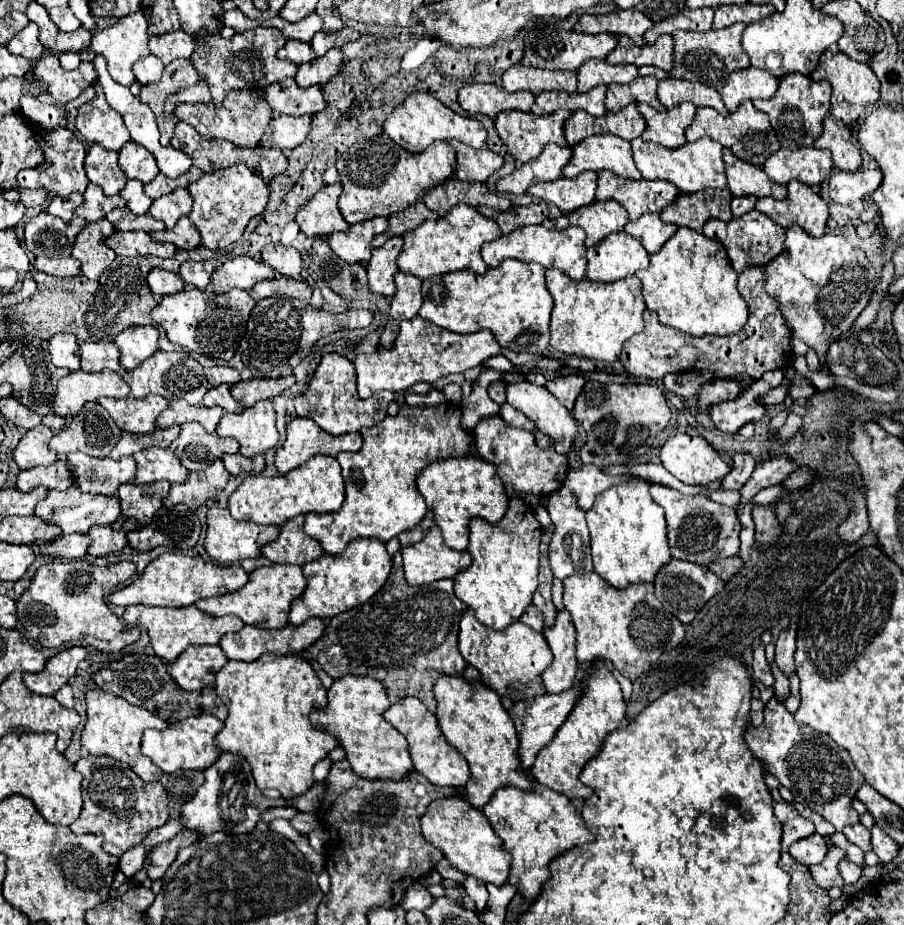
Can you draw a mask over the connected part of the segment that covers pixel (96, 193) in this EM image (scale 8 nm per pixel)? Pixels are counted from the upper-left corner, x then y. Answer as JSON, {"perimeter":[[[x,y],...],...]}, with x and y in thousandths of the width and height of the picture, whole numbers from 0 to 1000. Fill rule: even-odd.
{"perimeter":[[[98,199],[92,212],[94,212],[94,218],[83,227],[83,234],[94,236],[96,240],[107,240],[116,236],[125,225],[138,223],[138,216],[134,212],[118,212],[105,199]]]}

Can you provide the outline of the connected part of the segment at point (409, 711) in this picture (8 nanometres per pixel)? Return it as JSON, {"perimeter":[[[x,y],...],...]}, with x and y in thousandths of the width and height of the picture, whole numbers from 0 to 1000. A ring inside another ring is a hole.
{"perimeter":[[[450,755],[441,757],[437,763],[433,763],[426,774],[430,783],[435,783],[452,802],[455,822],[459,826],[459,832],[468,837],[477,848],[481,850],[497,850],[497,852],[512,852],[517,843],[521,841],[521,832],[517,822],[492,800],[492,796],[486,789],[481,772],[477,772],[463,757]]]}

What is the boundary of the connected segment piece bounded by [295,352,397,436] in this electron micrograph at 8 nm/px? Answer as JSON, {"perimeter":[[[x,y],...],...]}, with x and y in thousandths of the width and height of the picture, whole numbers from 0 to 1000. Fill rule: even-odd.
{"perimeter":[[[360,383],[353,391],[346,411],[337,426],[326,430],[329,450],[344,452],[353,463],[357,463],[366,471],[377,471],[384,467],[397,467],[399,463],[415,461],[428,450],[428,439],[439,430],[439,424],[417,424],[406,432],[397,432],[395,428],[395,409],[393,396],[377,383]]]}

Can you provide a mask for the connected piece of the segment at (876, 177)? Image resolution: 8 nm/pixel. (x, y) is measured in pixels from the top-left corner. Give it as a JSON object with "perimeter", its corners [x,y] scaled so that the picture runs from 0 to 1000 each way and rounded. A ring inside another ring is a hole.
{"perimeter":[[[975,184],[926,186],[917,192],[917,210],[921,218],[944,221],[959,210],[966,210],[975,199]]]}

